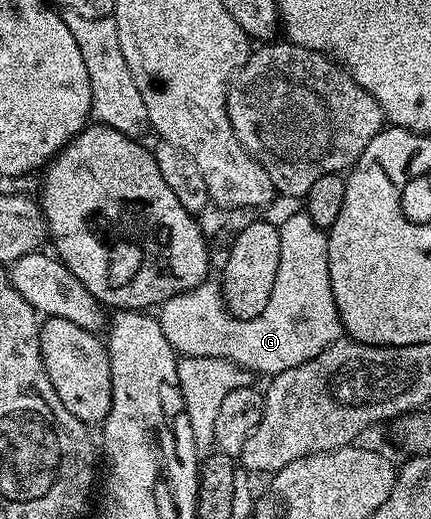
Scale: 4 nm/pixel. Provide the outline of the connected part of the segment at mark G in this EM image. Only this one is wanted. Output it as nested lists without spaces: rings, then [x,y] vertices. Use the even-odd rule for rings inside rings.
[[[304,210],[290,213],[279,222],[278,229],[280,261],[277,277],[266,308],[256,318],[240,320],[232,316],[224,303],[221,281],[216,278],[205,278],[198,286],[182,294],[174,294],[159,305],[162,334],[166,334],[166,342],[170,342],[181,357],[228,360],[253,374],[261,372],[264,378],[271,378],[282,370],[310,362],[310,358],[320,351],[321,342],[333,335],[328,325],[335,309],[327,272],[328,232],[315,225]]]

